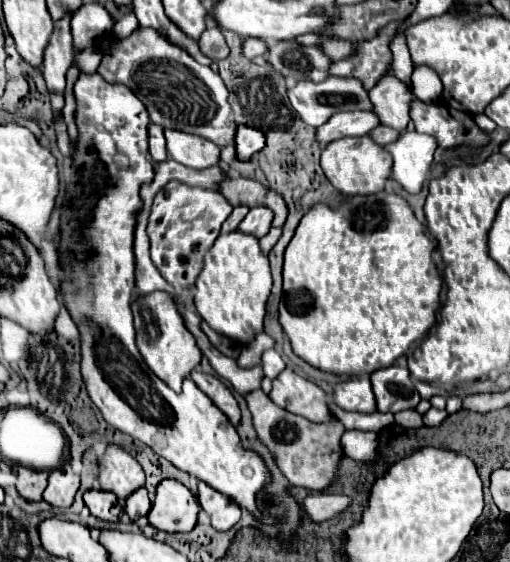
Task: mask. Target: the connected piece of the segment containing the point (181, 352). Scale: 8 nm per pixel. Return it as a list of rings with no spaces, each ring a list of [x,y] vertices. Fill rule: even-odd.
[[[150,292],[142,300],[132,304],[132,314],[134,314],[136,344],[146,366],[174,392],[180,392],[182,380],[200,364],[202,352],[196,346],[194,336],[186,330],[172,296],[166,292]]]

